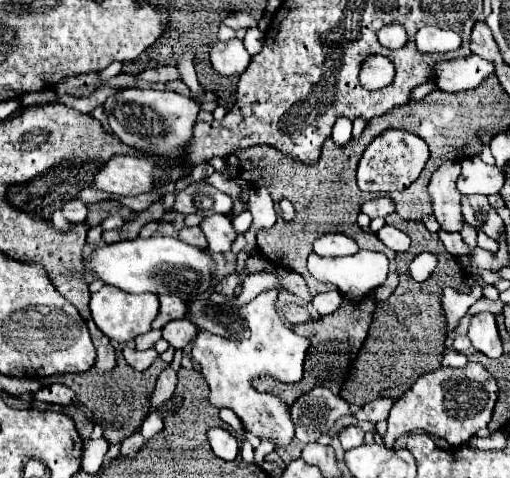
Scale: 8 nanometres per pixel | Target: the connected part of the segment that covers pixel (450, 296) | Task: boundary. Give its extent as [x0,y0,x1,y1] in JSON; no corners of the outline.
[443,282,483,330]

